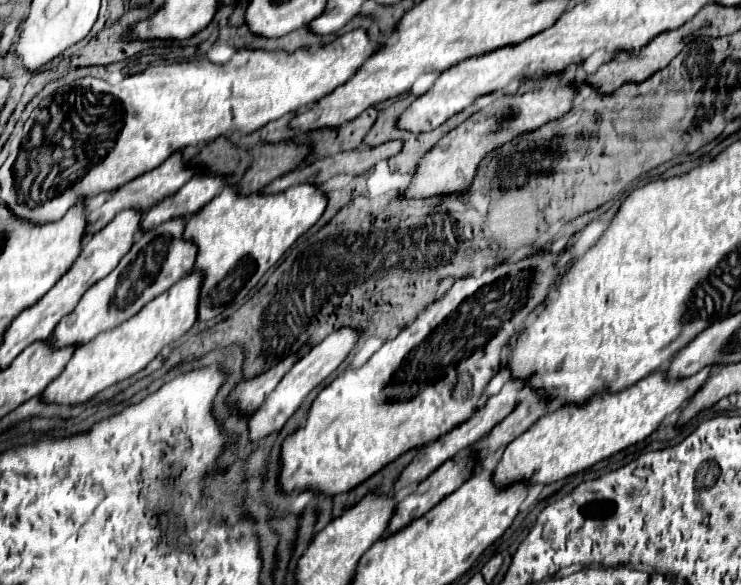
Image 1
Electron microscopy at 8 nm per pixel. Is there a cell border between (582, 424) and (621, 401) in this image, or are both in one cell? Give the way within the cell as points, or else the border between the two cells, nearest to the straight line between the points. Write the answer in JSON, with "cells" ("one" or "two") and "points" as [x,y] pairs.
{"cells":"one","points":[[620,407]]}

